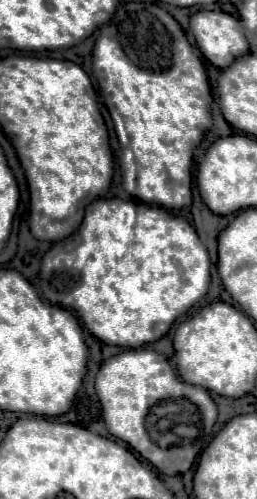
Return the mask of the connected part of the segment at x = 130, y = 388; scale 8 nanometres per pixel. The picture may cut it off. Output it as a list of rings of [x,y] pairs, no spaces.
[[[127,349],[107,359],[95,379],[101,417],[107,431],[129,443],[165,475],[185,473],[209,443],[217,405],[203,387],[179,381],[165,355],[151,349]]]

